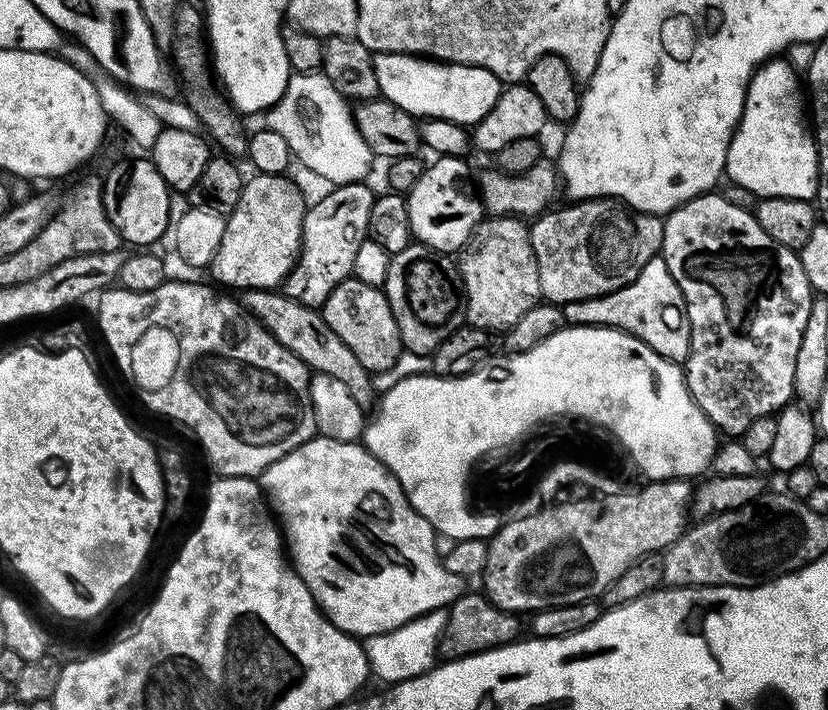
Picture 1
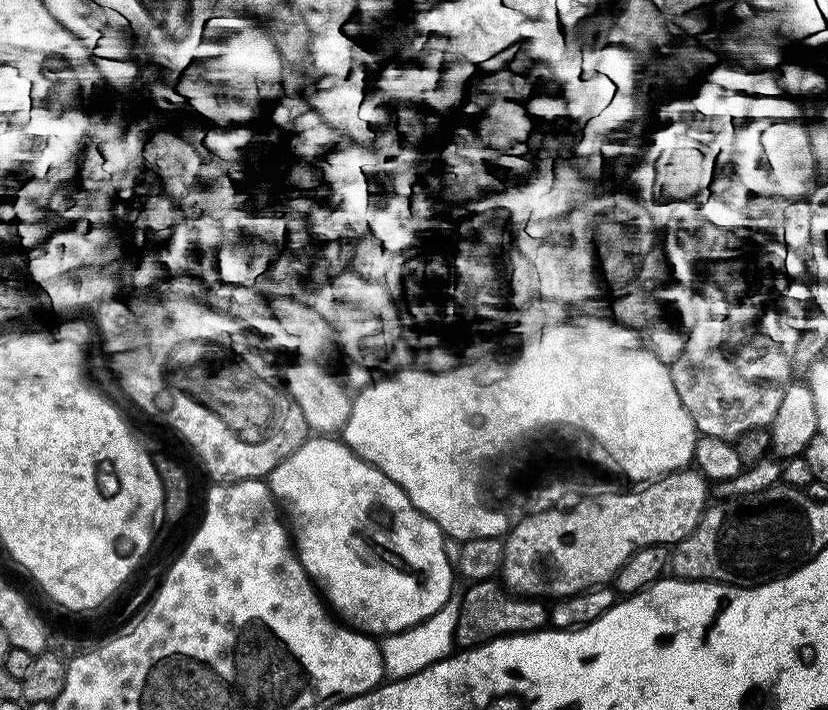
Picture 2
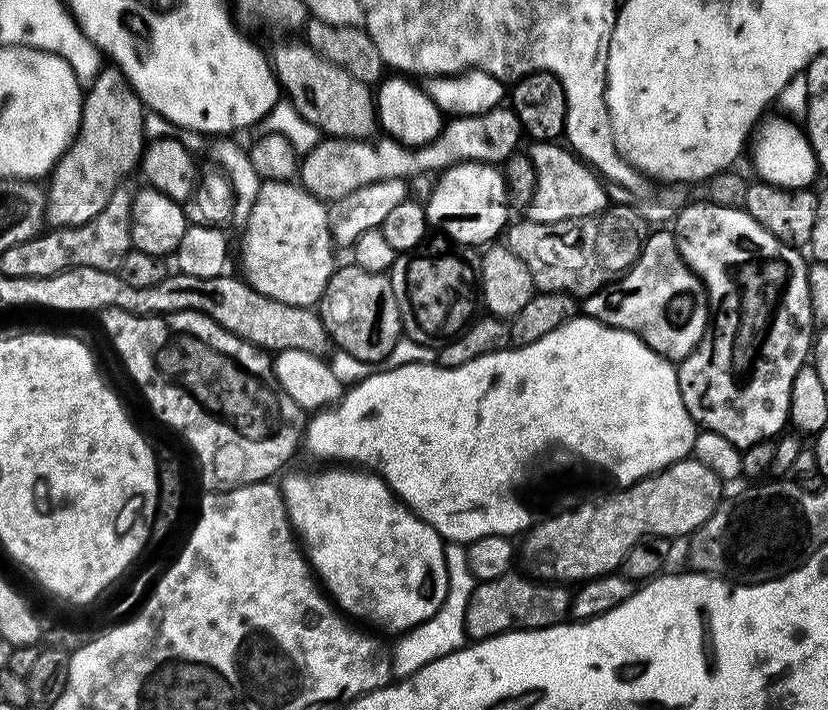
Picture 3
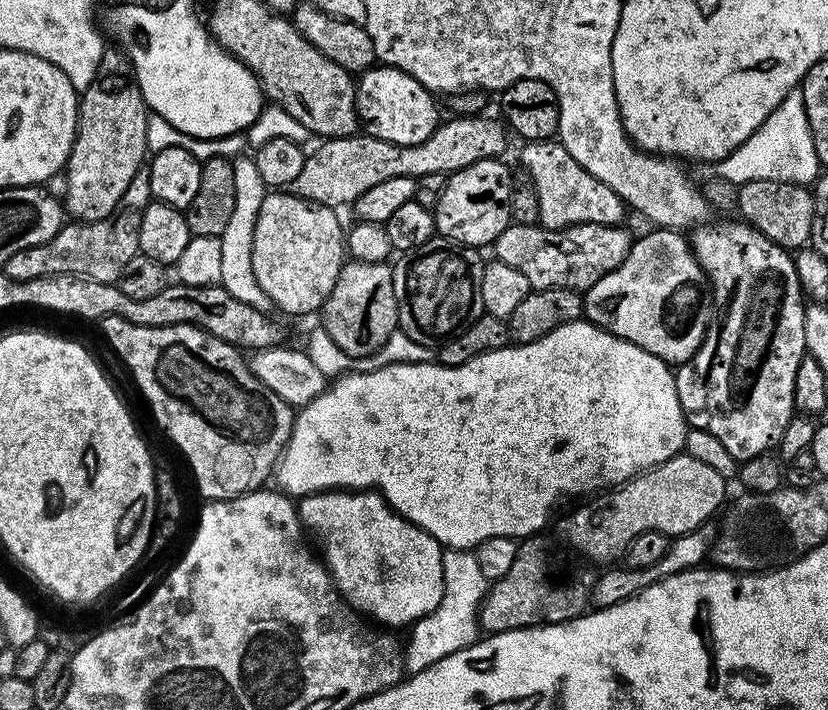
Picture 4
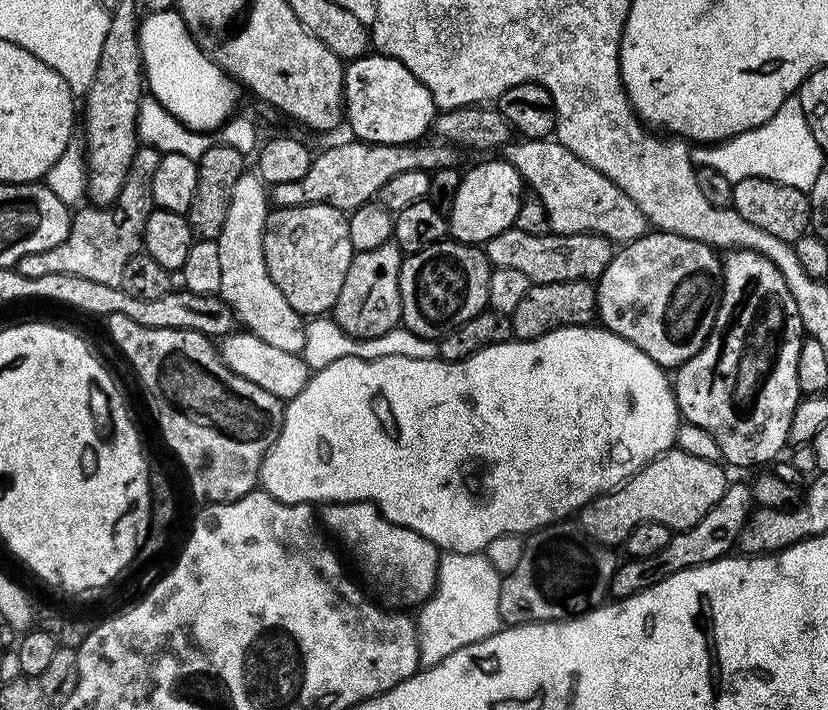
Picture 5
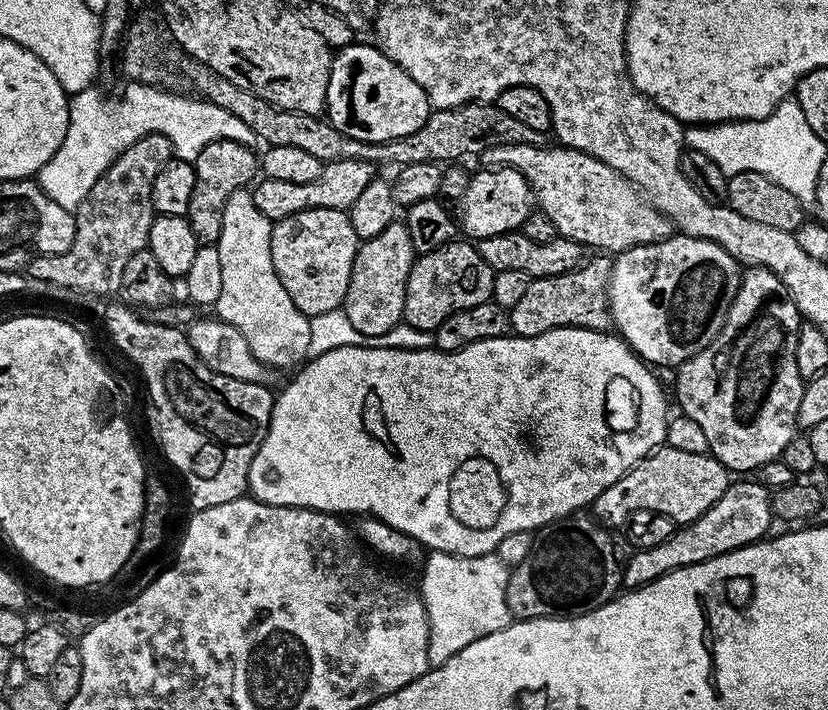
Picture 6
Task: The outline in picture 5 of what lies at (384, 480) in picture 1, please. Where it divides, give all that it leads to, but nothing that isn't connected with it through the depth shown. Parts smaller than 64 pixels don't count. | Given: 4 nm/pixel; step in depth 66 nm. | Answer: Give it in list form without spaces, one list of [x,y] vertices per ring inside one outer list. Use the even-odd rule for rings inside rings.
[[[367,500],[329,504],[323,509],[322,524],[348,547],[356,564],[384,592],[392,592],[396,600],[419,606],[436,588],[436,575],[440,565],[441,549],[431,544],[422,534],[406,526],[390,523]]]

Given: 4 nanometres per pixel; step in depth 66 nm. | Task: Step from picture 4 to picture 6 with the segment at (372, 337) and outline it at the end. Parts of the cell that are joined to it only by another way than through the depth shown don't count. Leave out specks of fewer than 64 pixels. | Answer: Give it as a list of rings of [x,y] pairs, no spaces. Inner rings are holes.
[[[393,222],[386,226],[386,230],[382,230],[382,234],[374,234],[374,238],[363,241],[357,247],[342,305],[342,311],[346,318],[350,318],[350,326],[354,326],[354,330],[377,336],[386,334],[395,324],[403,321],[406,282],[417,255],[410,242],[408,225],[404,222]]]

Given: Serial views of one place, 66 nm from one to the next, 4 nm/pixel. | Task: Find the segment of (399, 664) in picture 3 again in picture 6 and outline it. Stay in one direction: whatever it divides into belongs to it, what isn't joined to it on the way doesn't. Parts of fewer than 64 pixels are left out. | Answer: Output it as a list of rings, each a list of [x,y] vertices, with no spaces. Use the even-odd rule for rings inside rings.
[[[429,551],[427,555],[428,557],[424,560],[424,573],[420,576],[418,595],[424,601],[426,618],[428,619],[428,663],[435,666],[446,662],[446,658],[454,658],[454,654],[458,654],[458,650],[466,650],[466,646],[470,646],[470,642],[478,642],[478,638],[486,638],[486,634],[494,634],[507,626],[510,622],[510,613],[506,606],[506,586],[508,585],[508,573],[510,570],[495,554],[486,556],[455,556],[449,552]]]

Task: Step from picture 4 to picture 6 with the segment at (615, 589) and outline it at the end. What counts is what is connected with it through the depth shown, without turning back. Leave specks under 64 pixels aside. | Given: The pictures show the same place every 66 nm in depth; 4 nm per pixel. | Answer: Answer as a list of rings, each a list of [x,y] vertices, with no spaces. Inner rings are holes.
[[[756,478],[733,479],[726,494],[722,494],[722,498],[718,498],[718,502],[714,502],[706,514],[694,518],[694,522],[679,525],[676,532],[658,546],[635,549],[631,553],[633,556],[623,561],[623,587],[635,590],[679,568],[701,564],[710,558],[743,548],[745,544],[754,544],[769,535],[768,527],[771,524],[774,524],[774,517],[769,489]]]

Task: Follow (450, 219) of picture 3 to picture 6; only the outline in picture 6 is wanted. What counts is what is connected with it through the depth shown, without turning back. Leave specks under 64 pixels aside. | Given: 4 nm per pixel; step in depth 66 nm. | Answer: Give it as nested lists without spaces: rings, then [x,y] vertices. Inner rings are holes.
[[[488,166],[476,172],[464,188],[464,205],[458,212],[458,224],[465,237],[473,241],[523,229],[528,215],[534,210],[532,187],[518,170]]]

